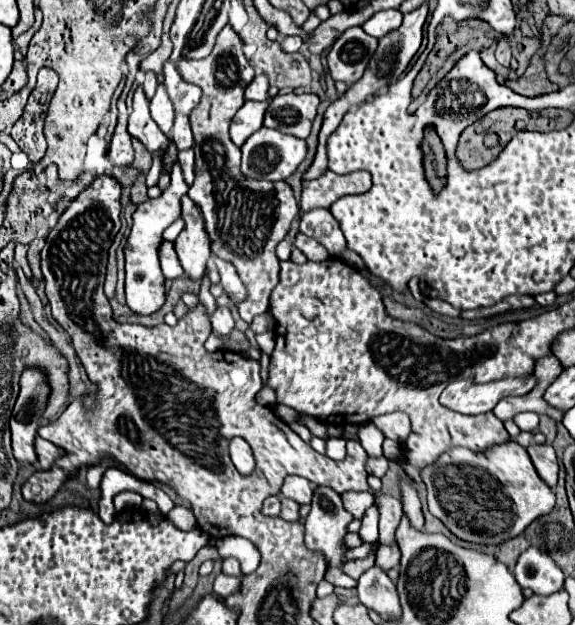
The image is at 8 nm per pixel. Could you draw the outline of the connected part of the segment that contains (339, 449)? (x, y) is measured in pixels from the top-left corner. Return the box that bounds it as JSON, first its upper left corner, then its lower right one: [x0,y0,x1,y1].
[327,437,347,461]

